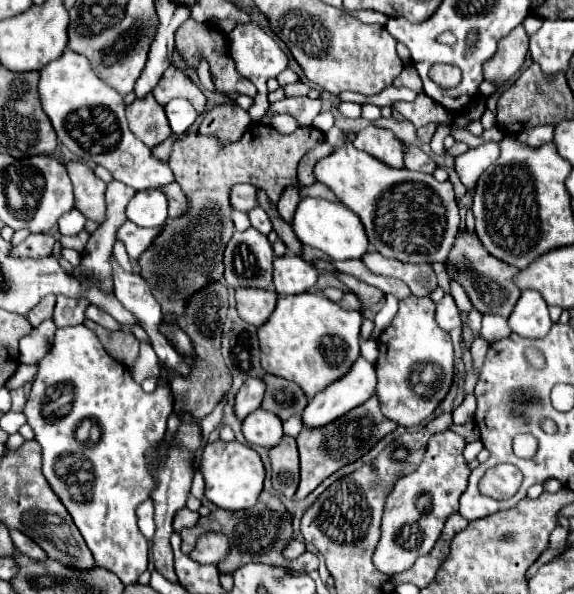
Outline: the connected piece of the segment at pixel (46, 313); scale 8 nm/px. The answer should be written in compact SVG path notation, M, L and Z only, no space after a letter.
M53 295L41 299L41 301L27 313L27 321L29 321L33 327L37 327L41 321L45 321L45 319L51 317L53 305L55 305L55 297L53 297Z

